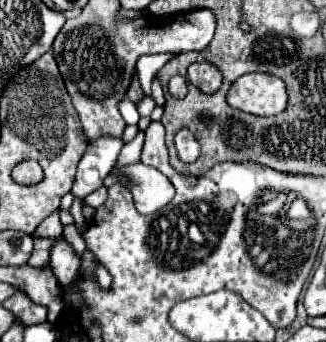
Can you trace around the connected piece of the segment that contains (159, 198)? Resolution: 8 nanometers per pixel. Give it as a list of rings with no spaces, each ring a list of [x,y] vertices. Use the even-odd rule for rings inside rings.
[[[141,161],[125,167],[115,165],[105,177],[103,185],[111,187],[115,183],[129,189],[139,213],[155,213],[165,207],[175,195],[171,181],[163,173],[151,169],[149,165],[143,165]]]

